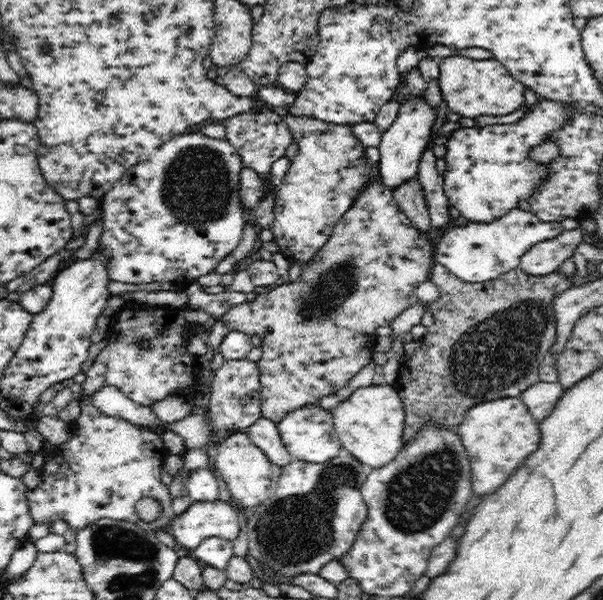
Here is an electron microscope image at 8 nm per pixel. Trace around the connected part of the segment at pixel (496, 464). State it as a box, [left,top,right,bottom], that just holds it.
[455,396,541,495]

